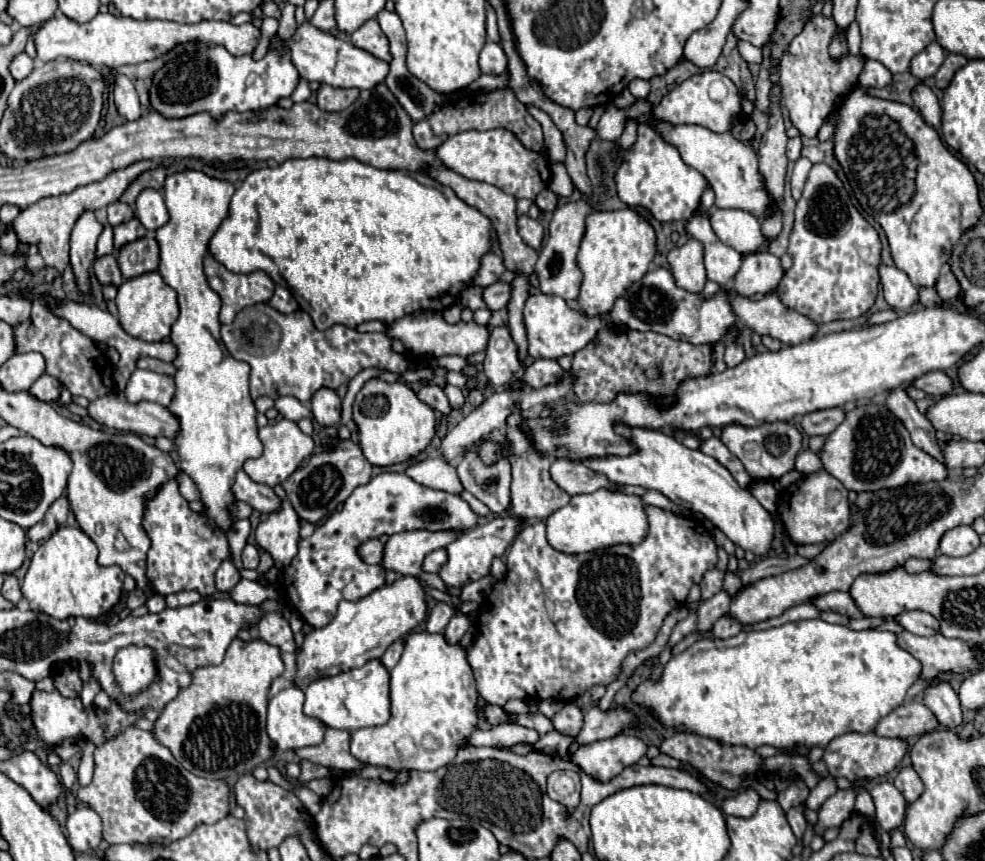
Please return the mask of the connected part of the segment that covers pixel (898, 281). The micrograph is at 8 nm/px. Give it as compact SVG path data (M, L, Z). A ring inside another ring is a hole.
M881 266L879 268L881 286L887 304L897 312L907 312L913 304L919 302L919 290L911 284L909 276L895 266Z

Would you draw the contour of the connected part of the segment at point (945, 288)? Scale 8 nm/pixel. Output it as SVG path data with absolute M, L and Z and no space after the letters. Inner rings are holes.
M945 264L945 266L941 268L941 276L939 276L939 280L937 280L935 288L937 288L937 292L939 292L939 296L941 296L943 300L951 300L951 298L959 296L961 286L959 286L959 282L957 282L955 274L951 272L949 264Z

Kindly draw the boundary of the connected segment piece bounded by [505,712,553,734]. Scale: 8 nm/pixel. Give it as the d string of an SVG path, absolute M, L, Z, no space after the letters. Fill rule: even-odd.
M529 712L529 714L509 714L505 718L509 724L519 724L525 728L535 728L539 734L547 734L553 730L553 724L549 718L545 718L541 712Z

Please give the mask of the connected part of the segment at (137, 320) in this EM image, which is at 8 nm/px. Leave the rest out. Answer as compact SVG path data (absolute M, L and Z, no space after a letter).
M149 272L131 280L125 280L119 286L117 298L117 316L119 316L119 324L123 326L123 330L139 340L145 342L159 342L165 340L171 334L171 326L179 316L179 306L177 306L177 296L175 290L169 288L163 278L157 272Z

